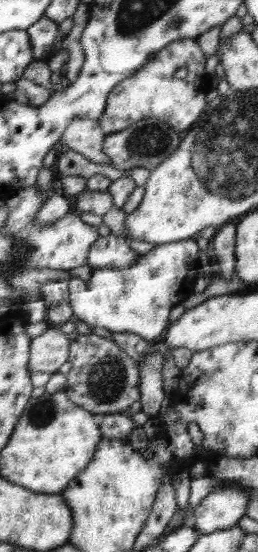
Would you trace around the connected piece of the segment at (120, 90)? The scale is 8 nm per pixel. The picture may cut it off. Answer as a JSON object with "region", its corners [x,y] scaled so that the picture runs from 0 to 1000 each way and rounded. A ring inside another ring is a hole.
{"region":[[[764,69],[663,76],[492,145],[461,149],[415,181],[411,203],[376,219],[411,243],[496,234],[554,214],[616,214],[682,237],[713,243],[756,226],[798,192],[798,101],[767,83]],[[721,123],[713,141],[682,139],[682,127]]]}

